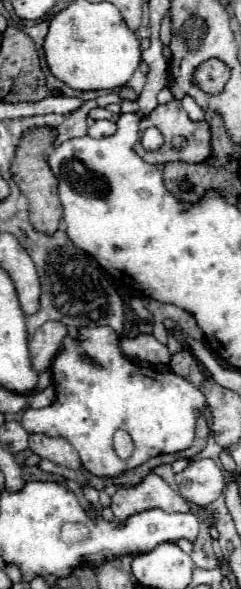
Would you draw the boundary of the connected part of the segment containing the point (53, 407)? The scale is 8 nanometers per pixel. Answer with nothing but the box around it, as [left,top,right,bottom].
[22,326,206,478]

